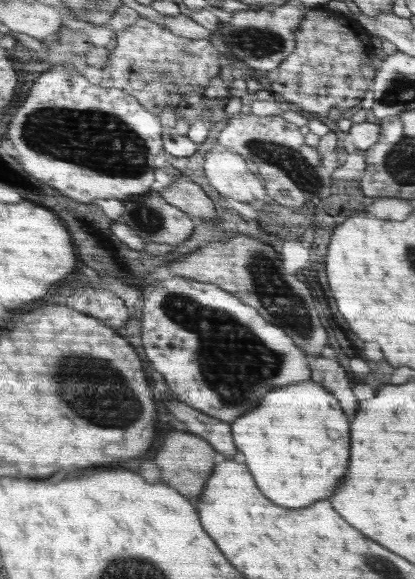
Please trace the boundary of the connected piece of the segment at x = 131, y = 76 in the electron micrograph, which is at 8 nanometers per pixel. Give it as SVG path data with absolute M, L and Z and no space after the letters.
M140 17L122 35L114 36L117 41L116 48L109 53L107 66L102 69L102 88L120 88L136 98L154 115L160 115L164 107L172 107L176 117L183 117L186 121L201 119L204 111L204 92L208 88L209 81L218 76L222 67L220 54L207 39L188 39L174 35L165 25L154 23L149 19Z

